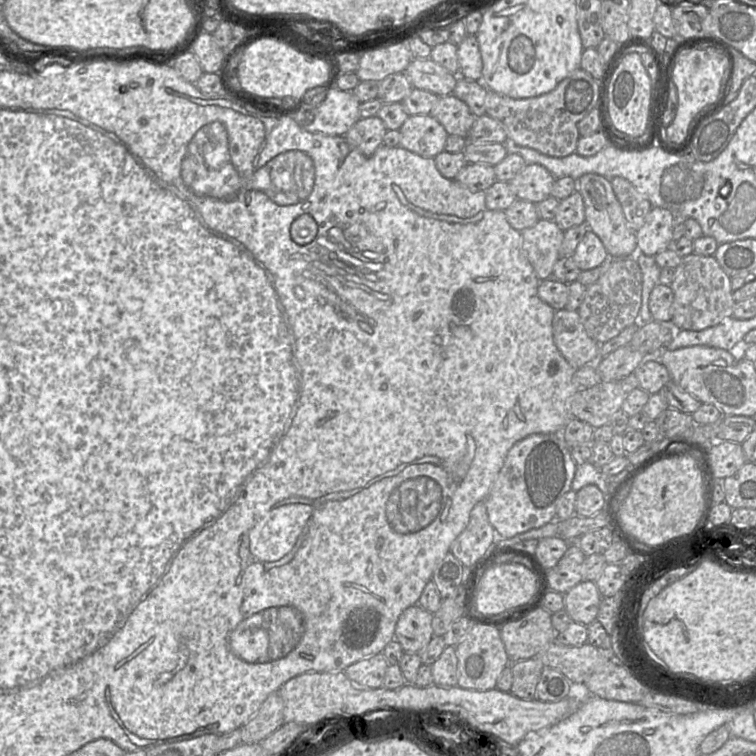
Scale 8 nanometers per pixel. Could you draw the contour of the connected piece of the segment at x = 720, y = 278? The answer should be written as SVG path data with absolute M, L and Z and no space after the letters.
M692 253L682 258L675 268L674 279L669 285L674 294L670 326L674 330L701 331L719 324L724 318L732 316L735 301L731 294L731 278L723 271L714 256L701 256Z

